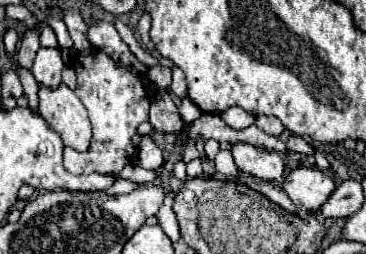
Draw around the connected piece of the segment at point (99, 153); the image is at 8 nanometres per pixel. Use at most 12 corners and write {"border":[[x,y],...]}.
{"border":[[107,53],[77,56],[89,111],[87,151],[65,147],[73,175],[119,173],[149,119],[145,83]]}

